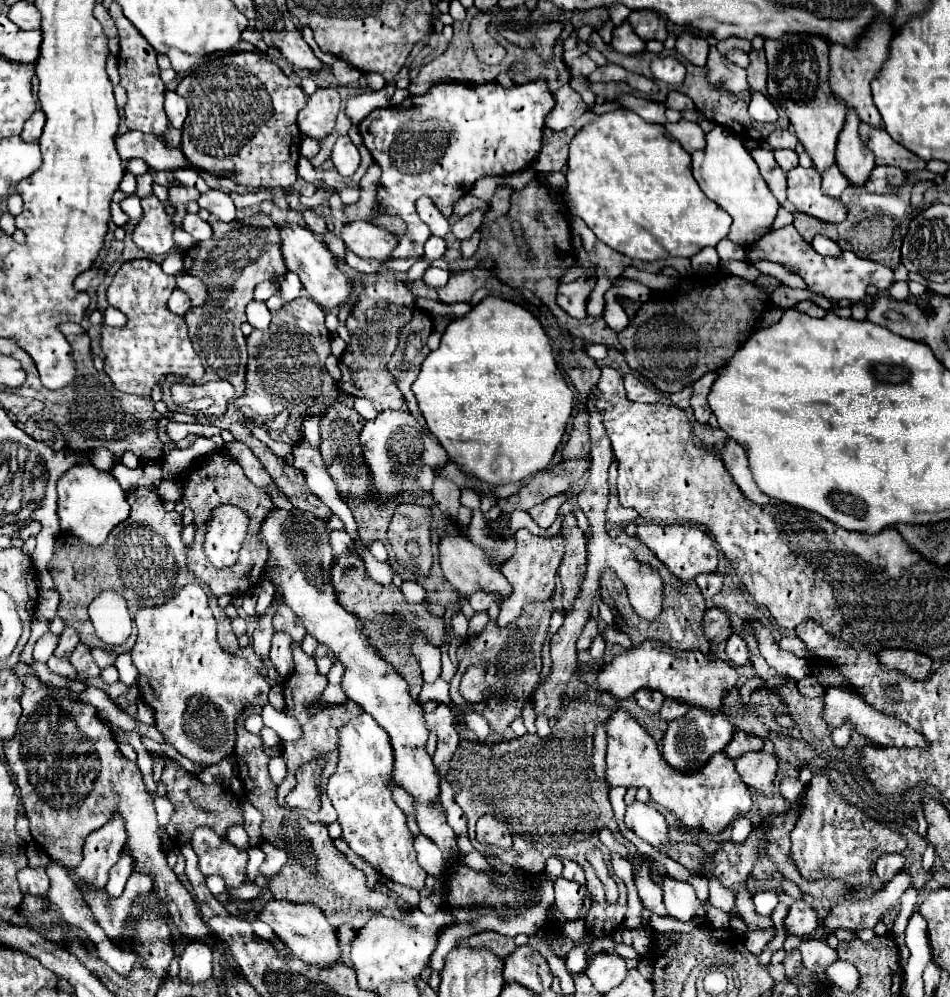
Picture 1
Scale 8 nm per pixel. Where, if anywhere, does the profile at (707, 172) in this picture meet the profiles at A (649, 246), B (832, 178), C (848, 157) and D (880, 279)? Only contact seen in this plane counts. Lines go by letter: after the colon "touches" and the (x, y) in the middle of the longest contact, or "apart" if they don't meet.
A: touches (709, 197)
B: apart
C: apart
D: touches (758, 238)

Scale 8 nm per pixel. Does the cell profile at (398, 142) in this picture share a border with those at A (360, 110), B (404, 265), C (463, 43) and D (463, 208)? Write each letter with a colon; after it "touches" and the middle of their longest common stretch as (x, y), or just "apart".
A: touches (372, 111)
B: touches (407, 258)
C: touches (453, 79)
D: touches (457, 200)

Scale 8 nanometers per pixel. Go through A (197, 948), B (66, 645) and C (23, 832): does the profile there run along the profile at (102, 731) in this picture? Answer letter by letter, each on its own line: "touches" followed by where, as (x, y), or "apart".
A: touches (204, 942)
B: apart
C: touches (28, 823)

